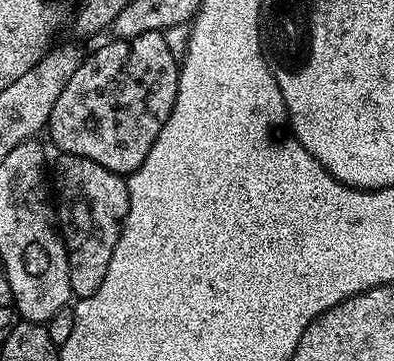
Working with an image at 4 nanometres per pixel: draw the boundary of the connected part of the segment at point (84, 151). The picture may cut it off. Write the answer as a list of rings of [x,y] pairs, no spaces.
[[[146,30],[144,34],[139,34],[135,38],[114,41],[115,42],[105,43],[100,50],[93,51],[91,58],[84,57],[82,61],[80,61],[77,72],[73,72],[73,76],[65,84],[65,92],[61,92],[61,96],[57,96],[57,104],[53,104],[49,131],[51,130],[51,138],[55,141],[56,151],[65,154],[85,156],[89,160],[93,160],[97,164],[109,168],[114,174],[130,176],[145,160],[145,156],[149,156],[149,152],[153,148],[153,144],[157,140],[161,128],[167,123],[169,116],[173,112],[173,104],[177,100],[177,88],[179,87],[180,63],[175,56],[169,52],[169,47],[165,42],[165,36],[163,32],[160,31]]]

